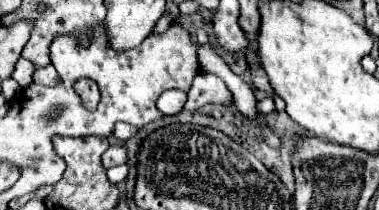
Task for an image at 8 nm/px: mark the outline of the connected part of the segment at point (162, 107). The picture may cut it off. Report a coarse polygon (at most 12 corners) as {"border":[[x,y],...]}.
{"border":[[166,90],[156,100],[162,114],[178,114],[186,92]]}

